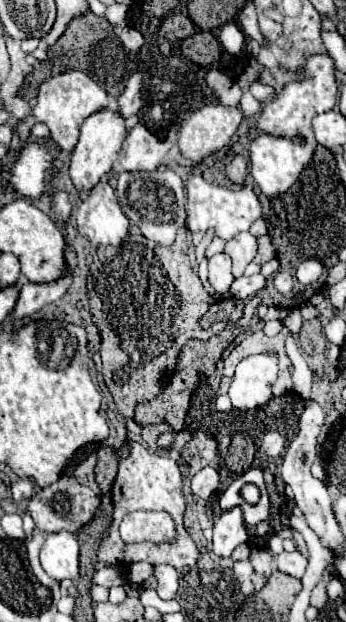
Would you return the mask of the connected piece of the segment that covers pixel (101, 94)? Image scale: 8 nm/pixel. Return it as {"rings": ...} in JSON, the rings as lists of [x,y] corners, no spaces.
{"rings":[[[66,70],[58,76],[48,78],[40,86],[38,100],[32,108],[32,114],[18,122],[16,132],[20,134],[20,140],[26,140],[30,136],[32,124],[42,120],[50,128],[50,136],[54,138],[54,142],[64,150],[72,150],[78,142],[78,132],[80,132],[80,124],[84,122],[84,118],[104,106],[108,106],[108,94],[90,76],[86,76],[84,72],[78,72],[78,70]]]}

